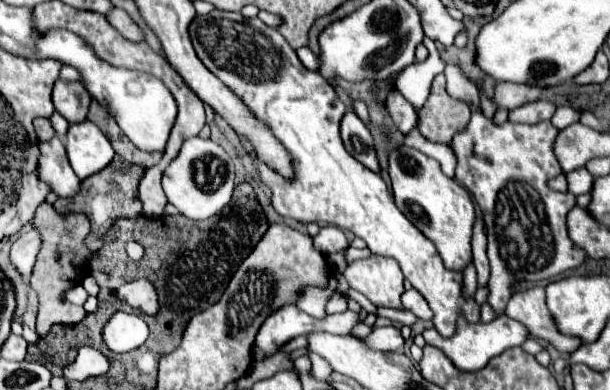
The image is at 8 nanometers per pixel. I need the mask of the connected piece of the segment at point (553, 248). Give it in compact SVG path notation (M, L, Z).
M481 111L471 113L471 121L463 133L457 133L449 143L457 155L455 179L475 197L487 227L489 237L489 263L491 263L491 279L489 279L489 299L487 303L501 315L511 297L511 285L515 281L541 281L553 279L569 269L575 269L583 263L585 251L573 247L567 237L565 217L569 209L575 205L575 197L571 193L555 193L547 187L547 179L561 173L561 167L553 155L553 141L559 131L551 125L551 121L541 121L535 125L515 125L503 123L493 125L491 119L485 119Z

